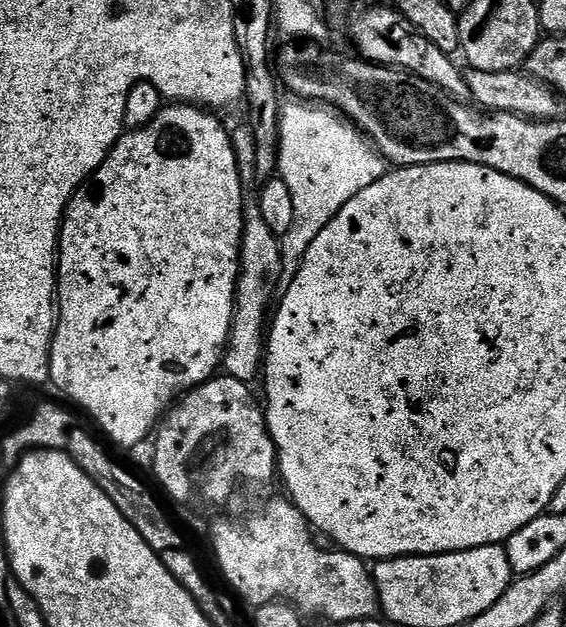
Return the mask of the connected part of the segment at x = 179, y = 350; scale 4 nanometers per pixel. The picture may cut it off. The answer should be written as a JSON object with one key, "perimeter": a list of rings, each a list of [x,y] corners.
{"perimeter":[[[172,103],[170,106],[164,106],[159,113],[147,123],[143,128],[133,128],[124,131],[119,140],[113,146],[113,150],[105,158],[105,162],[97,169],[87,180],[87,183],[80,186],[71,196],[67,203],[67,213],[63,215],[63,226],[59,229],[59,250],[57,253],[57,323],[55,326],[55,336],[51,339],[51,375],[50,383],[56,384],[63,392],[68,392],[93,419],[99,423],[99,428],[115,444],[120,444],[123,448],[135,448],[143,439],[150,437],[156,431],[157,425],[163,419],[168,408],[179,399],[180,396],[196,388],[198,384],[212,379],[220,371],[223,362],[223,353],[227,351],[227,339],[231,329],[231,319],[235,313],[235,291],[239,281],[239,250],[243,242],[243,222],[245,219],[245,199],[243,200],[243,191],[245,185],[239,177],[239,167],[235,151],[231,145],[231,132],[221,121],[218,115],[204,110],[198,106],[189,104]]]}

